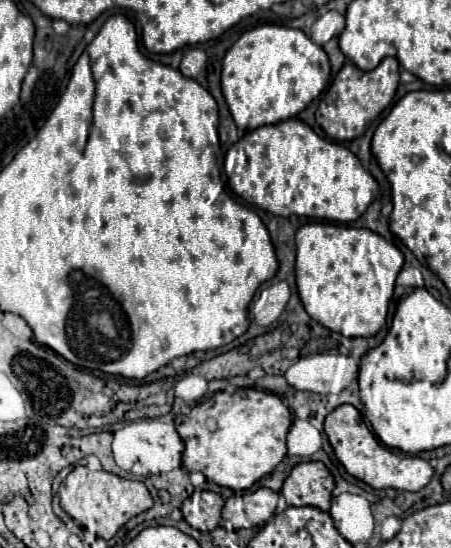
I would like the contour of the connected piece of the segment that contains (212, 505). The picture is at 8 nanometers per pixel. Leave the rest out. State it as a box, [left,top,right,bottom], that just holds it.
[181,490,223,530]

